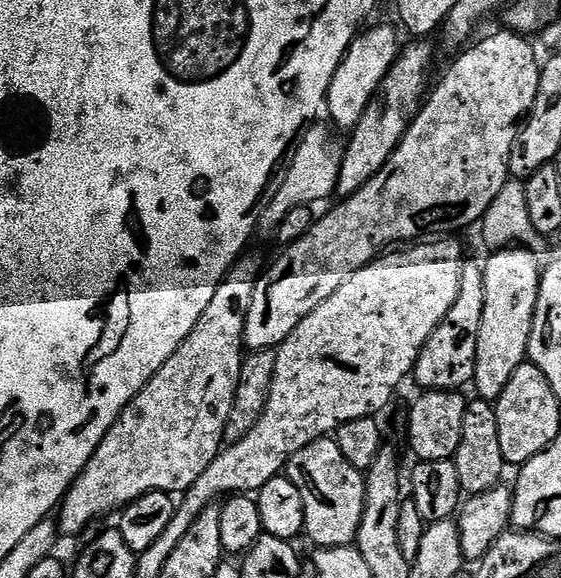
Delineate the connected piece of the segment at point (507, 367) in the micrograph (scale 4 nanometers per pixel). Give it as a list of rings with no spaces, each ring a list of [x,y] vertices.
[[[510,246],[508,248],[499,248],[492,253],[493,256],[489,261],[484,261],[483,267],[483,322],[479,326],[479,342],[477,343],[477,353],[475,354],[475,374],[473,375],[472,387],[477,388],[476,395],[482,400],[496,402],[503,394],[503,390],[507,390],[507,382],[511,382],[511,374],[515,374],[515,370],[520,364],[526,363],[529,355],[529,343],[531,342],[531,326],[535,322],[535,306],[539,298],[539,282],[543,271],[542,261],[537,261],[537,256],[525,246]]]

